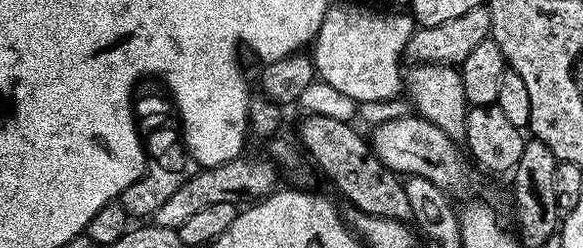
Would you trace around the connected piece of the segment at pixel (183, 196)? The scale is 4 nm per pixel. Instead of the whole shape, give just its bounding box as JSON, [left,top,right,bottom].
[152,156,279,230]

